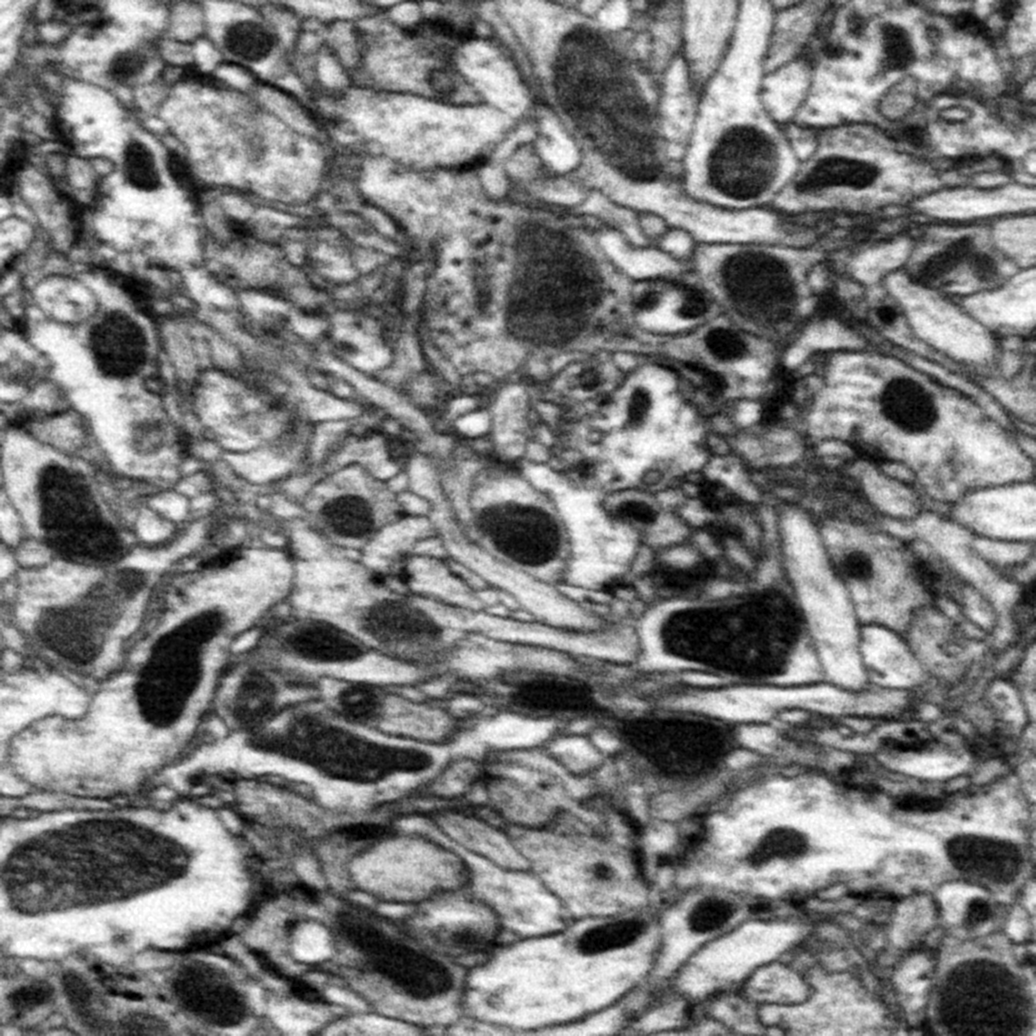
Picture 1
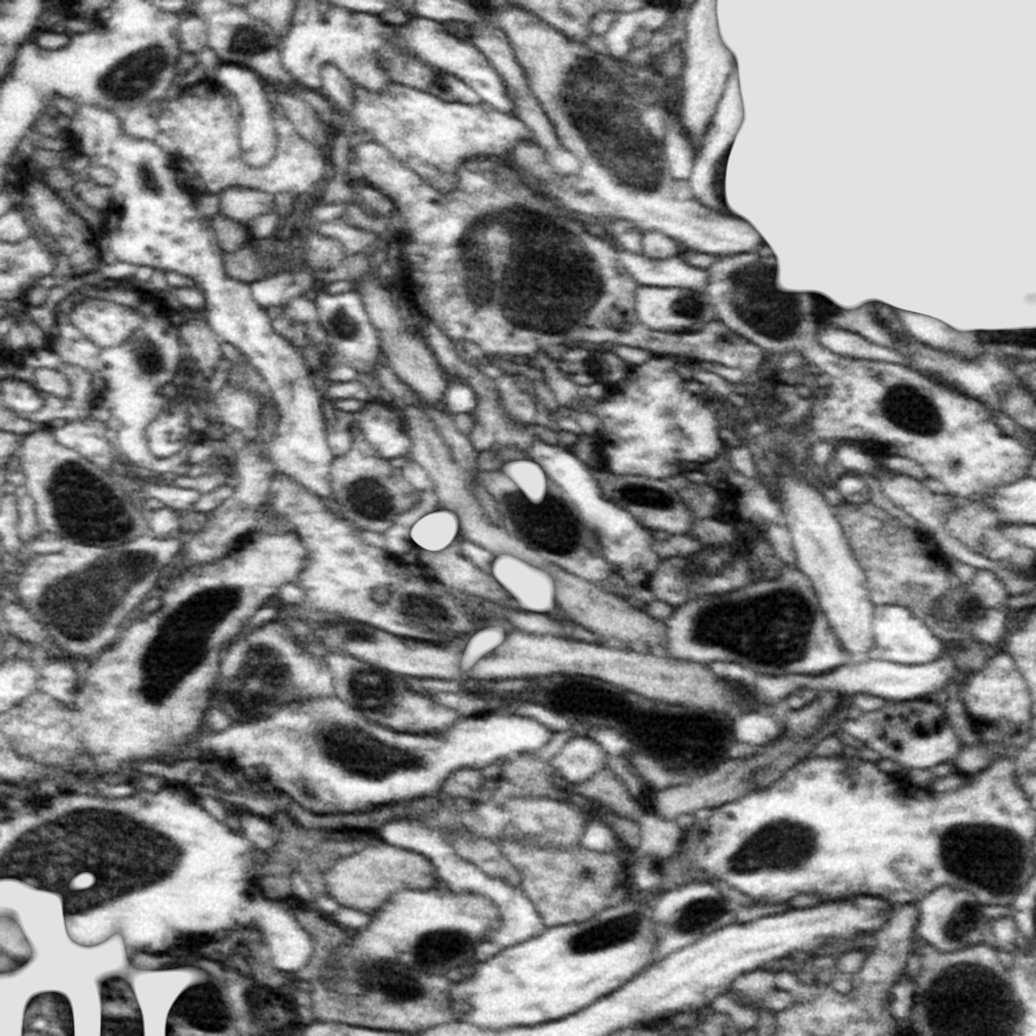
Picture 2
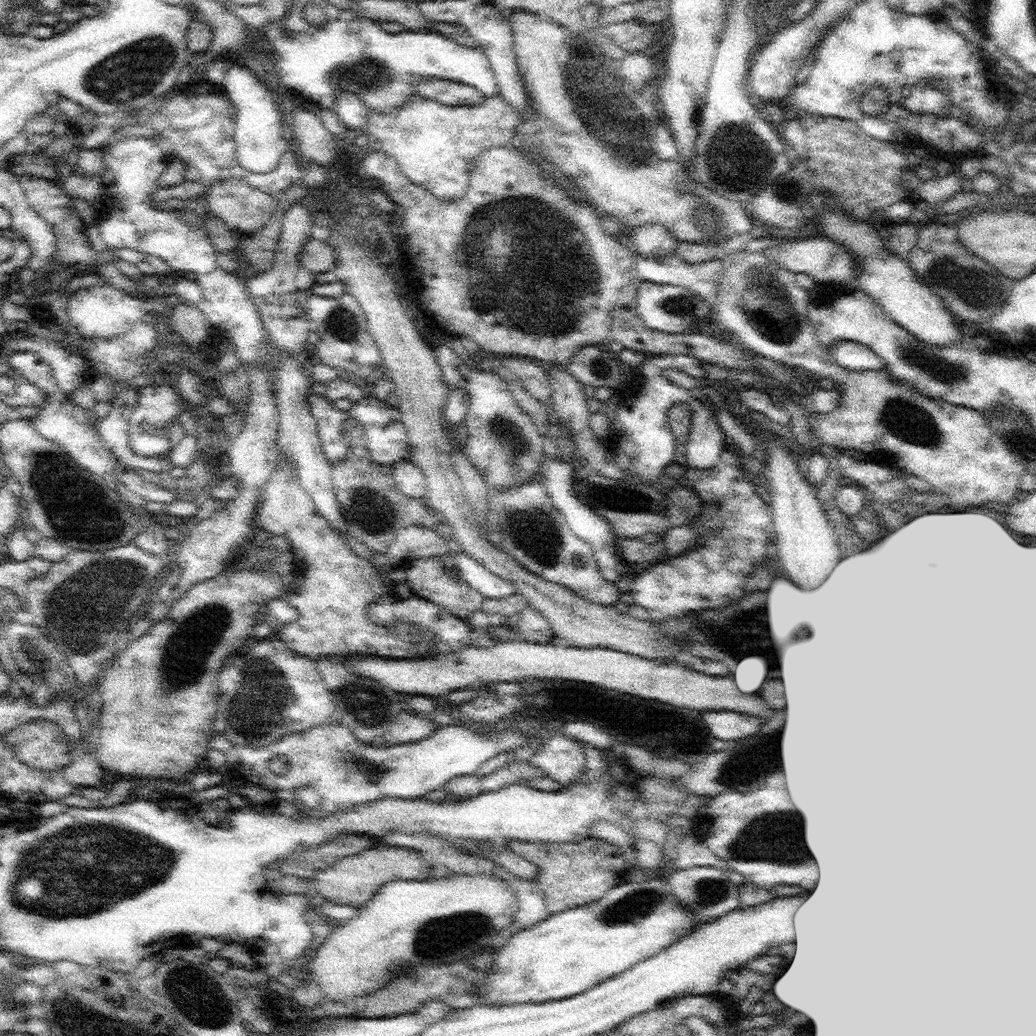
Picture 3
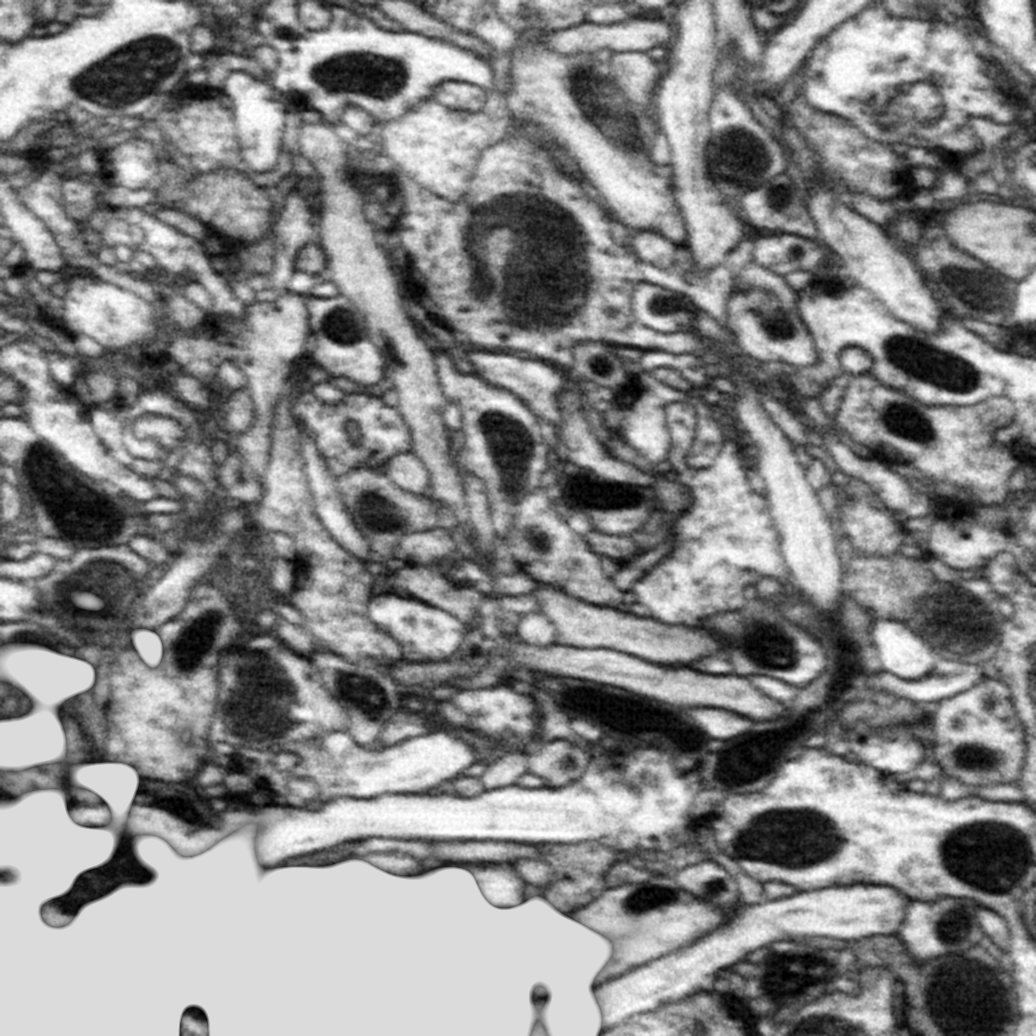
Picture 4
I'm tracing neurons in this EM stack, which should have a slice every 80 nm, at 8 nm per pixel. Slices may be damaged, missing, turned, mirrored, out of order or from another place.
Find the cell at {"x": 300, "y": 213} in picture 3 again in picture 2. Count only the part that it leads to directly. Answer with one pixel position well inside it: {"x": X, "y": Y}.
{"x": 281, "y": 289}

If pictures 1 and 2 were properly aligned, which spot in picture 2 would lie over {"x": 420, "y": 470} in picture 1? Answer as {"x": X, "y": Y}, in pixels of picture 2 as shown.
{"x": 426, "y": 448}

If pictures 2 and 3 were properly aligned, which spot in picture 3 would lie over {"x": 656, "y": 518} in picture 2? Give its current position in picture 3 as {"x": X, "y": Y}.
{"x": 646, "y": 527}

